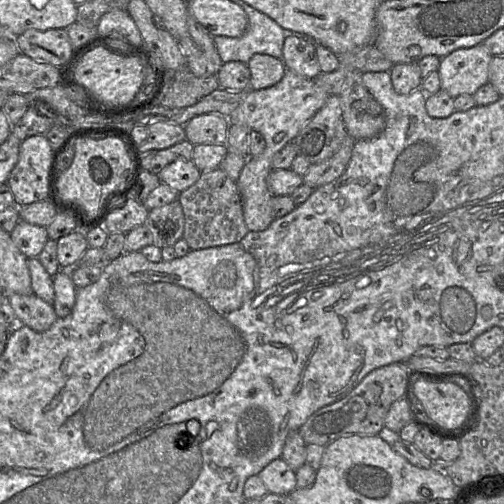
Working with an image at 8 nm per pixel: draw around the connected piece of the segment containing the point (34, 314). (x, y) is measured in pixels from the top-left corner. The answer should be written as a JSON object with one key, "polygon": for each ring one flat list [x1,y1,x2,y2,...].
{"polygon":[[34,293,7,295,19,325,26,325,38,332,43,332,58,319,53,306]]}

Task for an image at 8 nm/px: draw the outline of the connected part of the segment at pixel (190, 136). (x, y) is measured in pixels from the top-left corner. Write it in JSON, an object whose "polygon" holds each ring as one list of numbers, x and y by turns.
{"polygon":[[202,114,190,119,183,127,185,139,196,144,225,144,229,119,222,114]]}

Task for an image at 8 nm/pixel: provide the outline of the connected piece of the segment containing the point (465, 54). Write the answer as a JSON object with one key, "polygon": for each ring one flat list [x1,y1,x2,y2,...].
{"polygon":[[483,44,460,48,444,56,440,60,438,69,441,90,447,92,452,98,461,94,475,94,480,87,489,82,489,67,492,58,493,55]]}

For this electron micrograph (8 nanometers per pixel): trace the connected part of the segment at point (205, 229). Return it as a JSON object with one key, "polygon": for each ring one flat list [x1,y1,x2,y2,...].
{"polygon":[[219,167,201,172,199,179,178,194,177,200,184,214,183,237,191,250,223,246,241,241,248,233,243,218,240,193,232,181]]}

